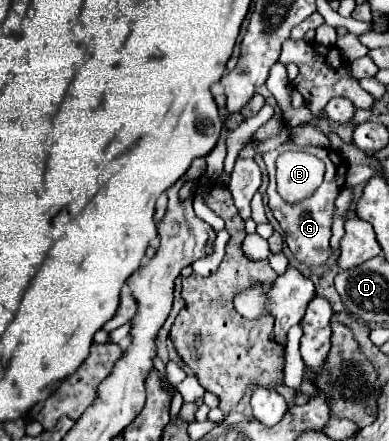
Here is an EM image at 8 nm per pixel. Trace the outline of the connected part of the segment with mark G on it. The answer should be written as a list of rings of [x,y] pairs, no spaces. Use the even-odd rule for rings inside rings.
[[[288,142],[286,146],[280,146],[278,150],[272,150],[272,152],[266,152],[264,154],[264,162],[266,162],[266,168],[268,168],[268,174],[270,174],[270,186],[268,186],[268,206],[274,214],[274,218],[280,222],[282,230],[284,230],[284,236],[286,236],[286,244],[288,248],[294,252],[294,256],[300,260],[300,262],[306,262],[310,266],[318,266],[318,264],[324,264],[326,258],[332,254],[330,250],[330,228],[332,228],[332,214],[334,214],[334,200],[336,196],[340,194],[340,190],[344,188],[344,174],[346,174],[346,162],[344,158],[332,150],[332,148],[314,148],[314,146],[308,146],[304,148],[308,154],[314,154],[318,156],[324,164],[326,164],[326,176],[324,176],[324,182],[322,186],[304,202],[298,202],[298,204],[286,204],[278,192],[276,192],[276,176],[274,176],[274,162],[276,162],[276,156],[280,156],[282,152],[286,150],[294,150],[296,146],[292,142]]]

